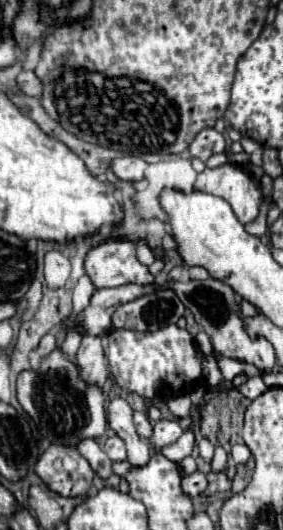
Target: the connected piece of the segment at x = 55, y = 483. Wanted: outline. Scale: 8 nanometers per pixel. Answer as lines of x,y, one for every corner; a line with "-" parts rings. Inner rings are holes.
49,446
35,464
35,474
49,490
61,496
85,496
93,484
95,472
89,462
75,450

